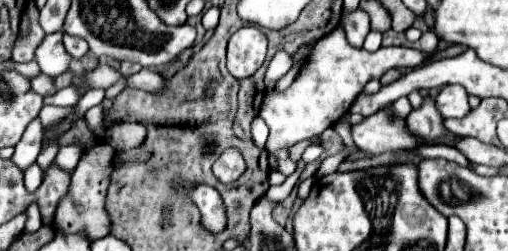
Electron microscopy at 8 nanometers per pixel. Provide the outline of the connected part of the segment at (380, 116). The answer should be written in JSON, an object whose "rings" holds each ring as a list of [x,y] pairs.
{"rings":[[[381,110],[369,118],[363,118],[359,124],[353,124],[351,136],[359,150],[367,156],[421,146],[417,138],[405,132],[405,120],[393,118],[387,110]]]}

